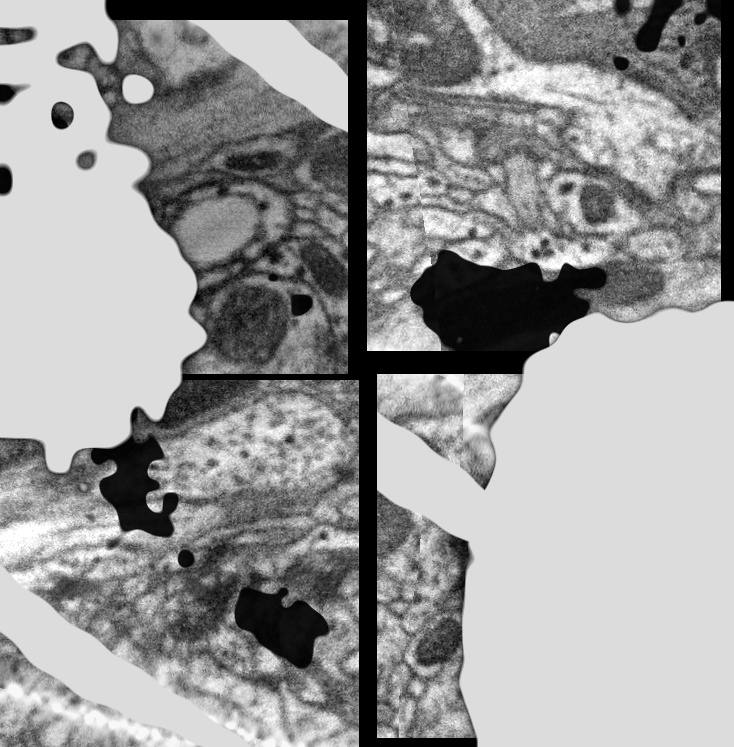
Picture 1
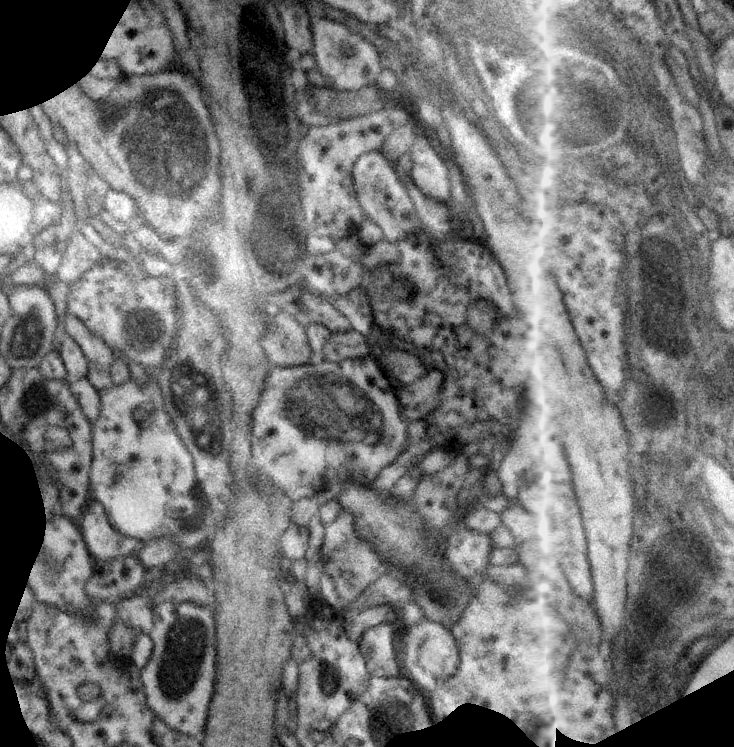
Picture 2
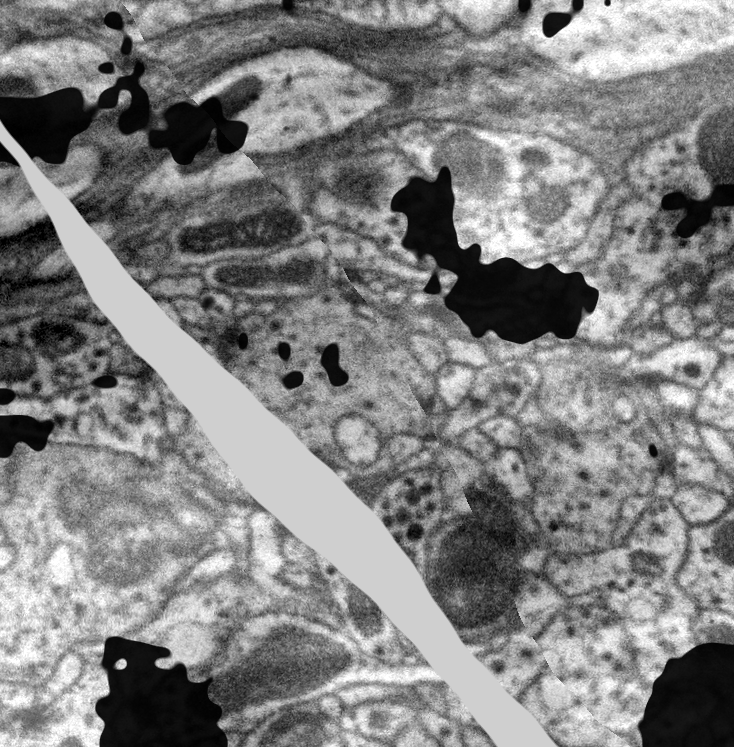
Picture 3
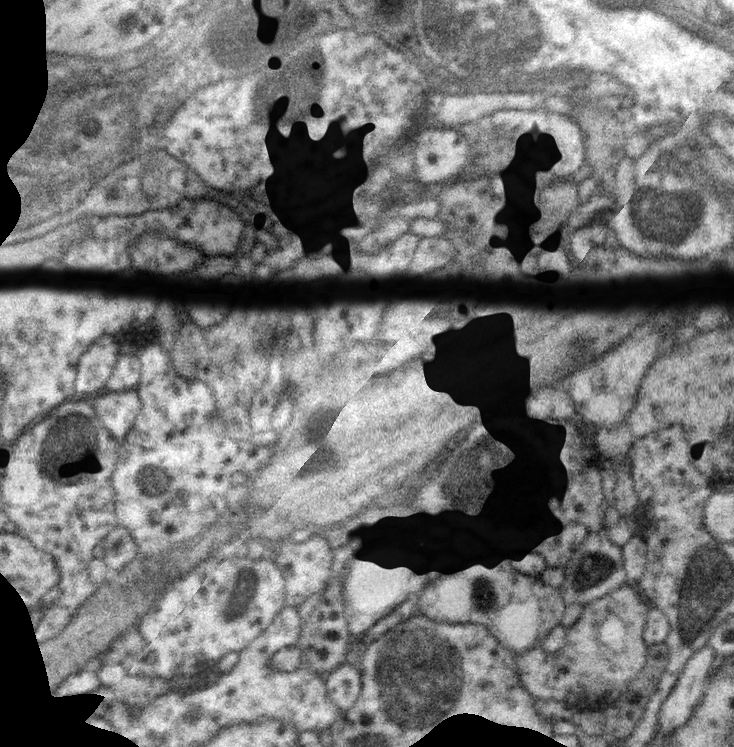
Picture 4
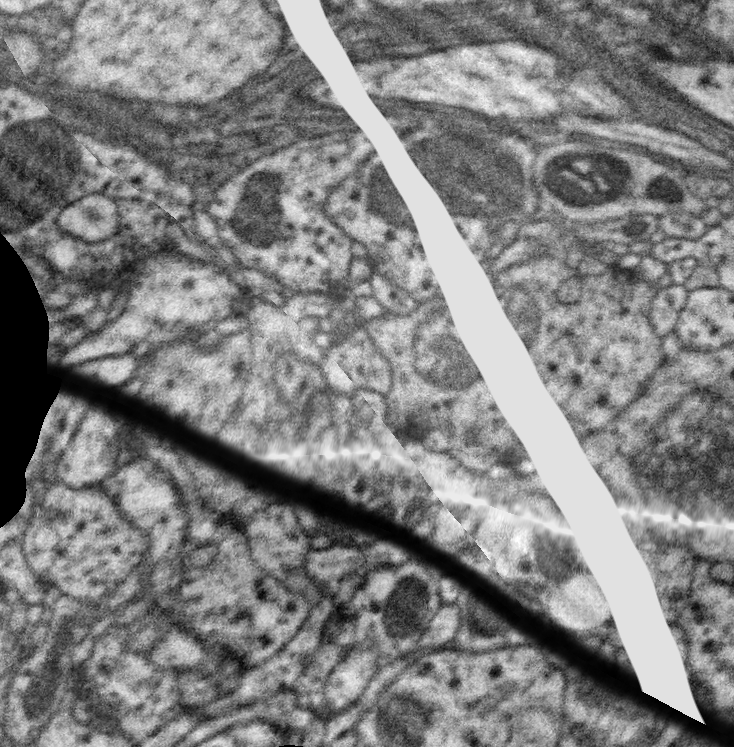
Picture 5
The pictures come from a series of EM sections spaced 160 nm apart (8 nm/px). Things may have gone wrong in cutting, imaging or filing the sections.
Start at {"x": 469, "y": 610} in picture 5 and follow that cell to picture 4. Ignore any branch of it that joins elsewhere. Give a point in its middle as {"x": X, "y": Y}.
{"x": 518, "y": 612}

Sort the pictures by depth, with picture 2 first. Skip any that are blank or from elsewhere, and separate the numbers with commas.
2, 1, 4, 3, 5

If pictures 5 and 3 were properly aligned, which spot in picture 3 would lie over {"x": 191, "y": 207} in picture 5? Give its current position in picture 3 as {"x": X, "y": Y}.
{"x": 615, "y": 173}

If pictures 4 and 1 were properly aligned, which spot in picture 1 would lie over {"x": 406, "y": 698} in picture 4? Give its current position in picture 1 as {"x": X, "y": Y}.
{"x": 233, "y": 345}

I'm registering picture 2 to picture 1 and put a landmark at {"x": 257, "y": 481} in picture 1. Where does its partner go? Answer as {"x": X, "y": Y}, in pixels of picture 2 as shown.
{"x": 561, "y": 294}

